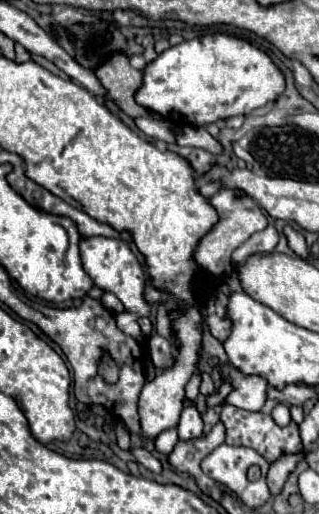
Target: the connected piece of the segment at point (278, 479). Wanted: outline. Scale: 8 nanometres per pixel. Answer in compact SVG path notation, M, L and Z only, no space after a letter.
M283 455L281 459L277 459L277 461L271 465L271 469L269 469L269 473L267 473L267 483L269 483L269 489L271 489L273 495L283 489L283 483L285 483L287 475L295 469L295 465L297 465L301 459L303 459L303 455Z

